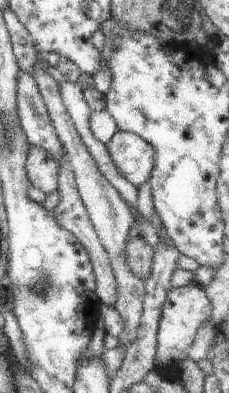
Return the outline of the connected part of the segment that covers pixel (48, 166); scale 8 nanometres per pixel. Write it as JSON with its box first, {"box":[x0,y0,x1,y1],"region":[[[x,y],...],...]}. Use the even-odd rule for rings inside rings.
{"box":[26,147,59,196],"region":[[[29,147],[26,158],[26,175],[30,183],[48,196],[59,190],[58,163],[44,149]]]}

